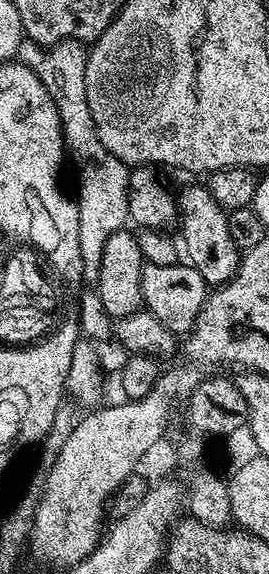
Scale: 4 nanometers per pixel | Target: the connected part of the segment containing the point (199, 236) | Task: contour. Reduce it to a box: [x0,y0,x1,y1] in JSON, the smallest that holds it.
[176,183,242,286]

